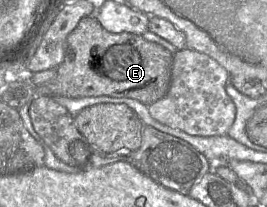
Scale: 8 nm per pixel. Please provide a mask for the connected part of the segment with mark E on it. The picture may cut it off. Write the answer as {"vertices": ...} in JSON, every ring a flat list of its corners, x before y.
{"vertices":[[87,16,68,35,66,54,56,68,56,78,36,86,36,95,69,98,127,97,149,106,167,94,172,65,173,54,160,44,134,33,111,33,102,27,95,16]]}

